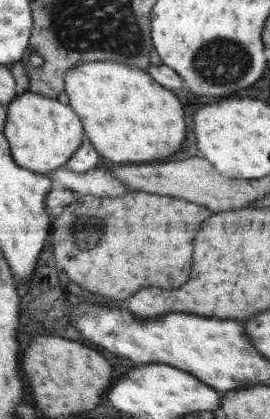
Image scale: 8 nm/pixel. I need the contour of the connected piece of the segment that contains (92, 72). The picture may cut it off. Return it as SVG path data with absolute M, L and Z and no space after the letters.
M114 61L71 67L64 76L69 106L80 117L94 149L112 163L148 163L176 153L184 141L186 121L176 93L162 87L148 71Z

